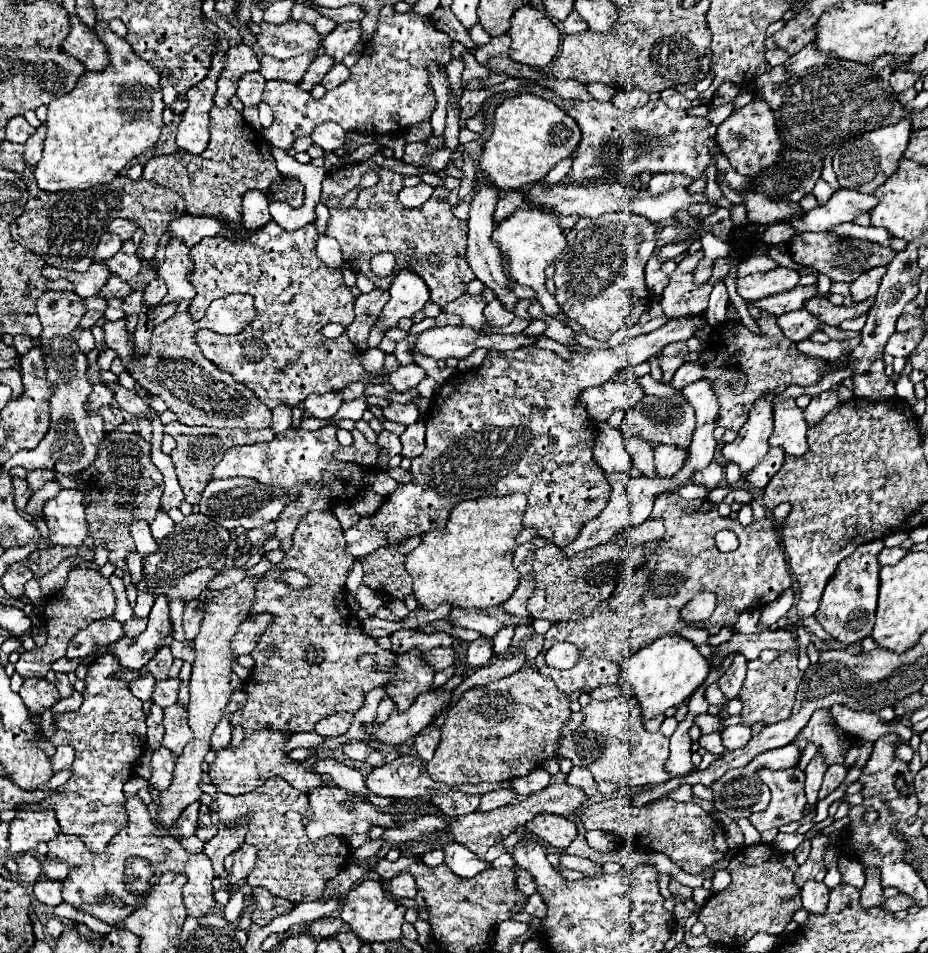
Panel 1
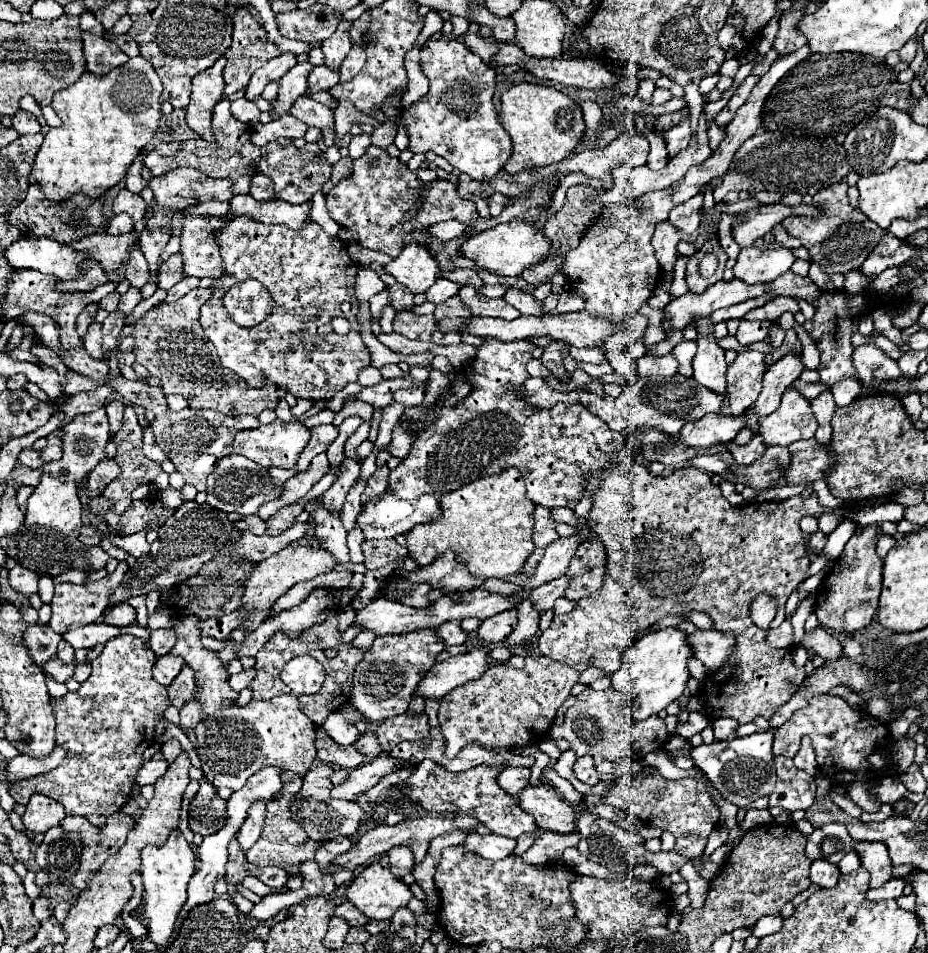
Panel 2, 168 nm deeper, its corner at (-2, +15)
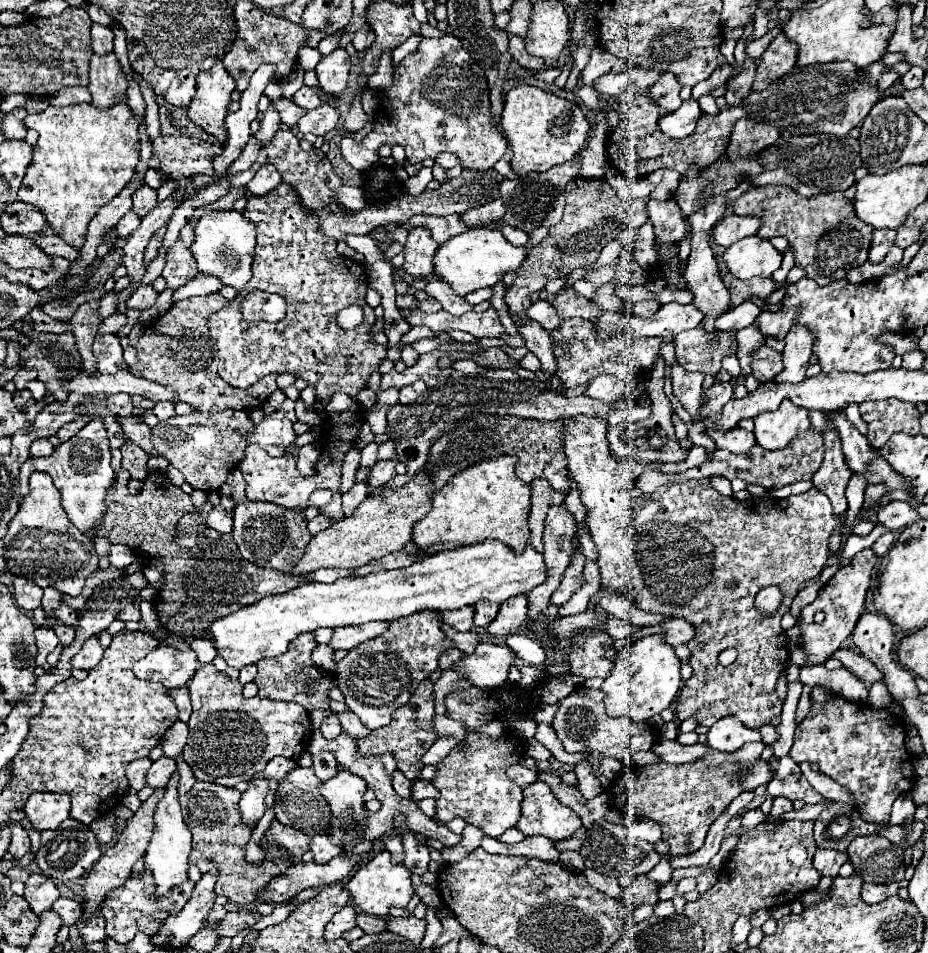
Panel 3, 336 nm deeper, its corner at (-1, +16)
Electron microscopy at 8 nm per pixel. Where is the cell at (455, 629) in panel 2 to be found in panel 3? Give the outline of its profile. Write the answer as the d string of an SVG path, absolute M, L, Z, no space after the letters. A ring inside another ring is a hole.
M474 606L460 608L458 612L442 612L442 620L460 632L468 632L474 626Z

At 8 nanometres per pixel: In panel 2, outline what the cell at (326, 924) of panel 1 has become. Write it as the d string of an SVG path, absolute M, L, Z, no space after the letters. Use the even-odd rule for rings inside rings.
M343 901L341 905L337 905L337 907L335 907L335 915L341 917L341 919L345 919L345 921L347 921L349 925L353 925L353 927L359 927L359 925L369 923L369 919L367 919L363 913L359 913L359 911L355 909L355 905L349 903L349 901Z

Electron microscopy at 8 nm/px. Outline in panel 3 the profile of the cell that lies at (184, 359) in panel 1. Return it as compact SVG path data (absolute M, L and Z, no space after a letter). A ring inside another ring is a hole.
M208 294L208 296L192 296L180 302L174 302L174 306L158 318L156 324L148 326L144 330L144 336L136 344L138 350L138 362L130 366L130 372L134 376L170 386L182 402L188 402L200 412L222 412L222 410L252 410L264 404L264 400L278 388L276 386L276 374L270 374L252 384L250 388L234 388L226 384L216 370L216 356L214 356L214 340L210 336L210 330L206 326L210 314L228 308L228 300L220 294Z

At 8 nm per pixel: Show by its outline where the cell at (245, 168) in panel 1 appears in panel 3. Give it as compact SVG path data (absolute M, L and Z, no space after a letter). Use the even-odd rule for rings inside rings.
M158 136L150 168L162 170L168 178L180 180L182 176L212 174L212 158L222 152L222 146L208 144L190 136Z

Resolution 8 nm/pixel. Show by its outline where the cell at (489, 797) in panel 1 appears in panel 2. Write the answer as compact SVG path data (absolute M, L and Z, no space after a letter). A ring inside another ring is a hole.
M507 767L505 771L499 773L497 783L499 783L499 787L505 789L505 793L509 793L509 795L517 795L519 791L523 791L523 789L527 787L527 783L529 783L529 775L531 775L531 771L525 769L525 767L519 767L519 769L515 769L515 767Z

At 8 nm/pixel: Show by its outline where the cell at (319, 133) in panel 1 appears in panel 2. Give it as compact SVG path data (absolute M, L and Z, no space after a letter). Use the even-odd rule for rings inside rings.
M307 95L299 97L299 101L295 101L295 105L291 107L289 113L295 115L297 119L301 119L309 127L317 127L317 129L333 129L335 127L333 111L329 107L313 101Z

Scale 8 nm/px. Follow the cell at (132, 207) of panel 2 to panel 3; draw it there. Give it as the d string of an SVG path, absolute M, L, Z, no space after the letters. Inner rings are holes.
M142 184L142 188L138 188L138 192L134 192L134 196L132 196L132 202L134 202L134 212L138 214L138 216L146 216L156 204L158 204L158 200L156 200L156 190L152 190L148 184Z

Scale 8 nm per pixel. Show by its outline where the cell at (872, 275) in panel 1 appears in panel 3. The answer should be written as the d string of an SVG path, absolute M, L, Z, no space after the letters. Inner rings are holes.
M874 230L868 260L874 264L882 262L888 250L894 246L894 238L896 238L896 230Z

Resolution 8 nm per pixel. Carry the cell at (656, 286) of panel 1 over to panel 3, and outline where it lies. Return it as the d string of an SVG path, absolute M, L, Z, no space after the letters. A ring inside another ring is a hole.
M650 198L648 216L650 216L650 222L654 224L654 234L658 242L680 242L688 232L684 214L678 208L674 198L664 202Z

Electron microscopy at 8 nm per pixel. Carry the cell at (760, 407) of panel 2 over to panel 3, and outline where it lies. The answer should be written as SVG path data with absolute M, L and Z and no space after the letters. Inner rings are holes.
M792 326L786 336L784 346L784 370L776 376L776 382L800 382L804 380L808 360L812 356L814 346L814 332L802 326Z

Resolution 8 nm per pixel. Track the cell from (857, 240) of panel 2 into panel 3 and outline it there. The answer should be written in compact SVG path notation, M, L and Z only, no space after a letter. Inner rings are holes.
M762 186L734 200L732 212L738 216L758 216L762 220L758 230L760 238L784 236L794 250L796 266L802 266L806 278L812 278L820 286L846 278L852 268L868 260L874 228L856 218L854 204L846 200L842 192L826 192L806 198L786 186Z

